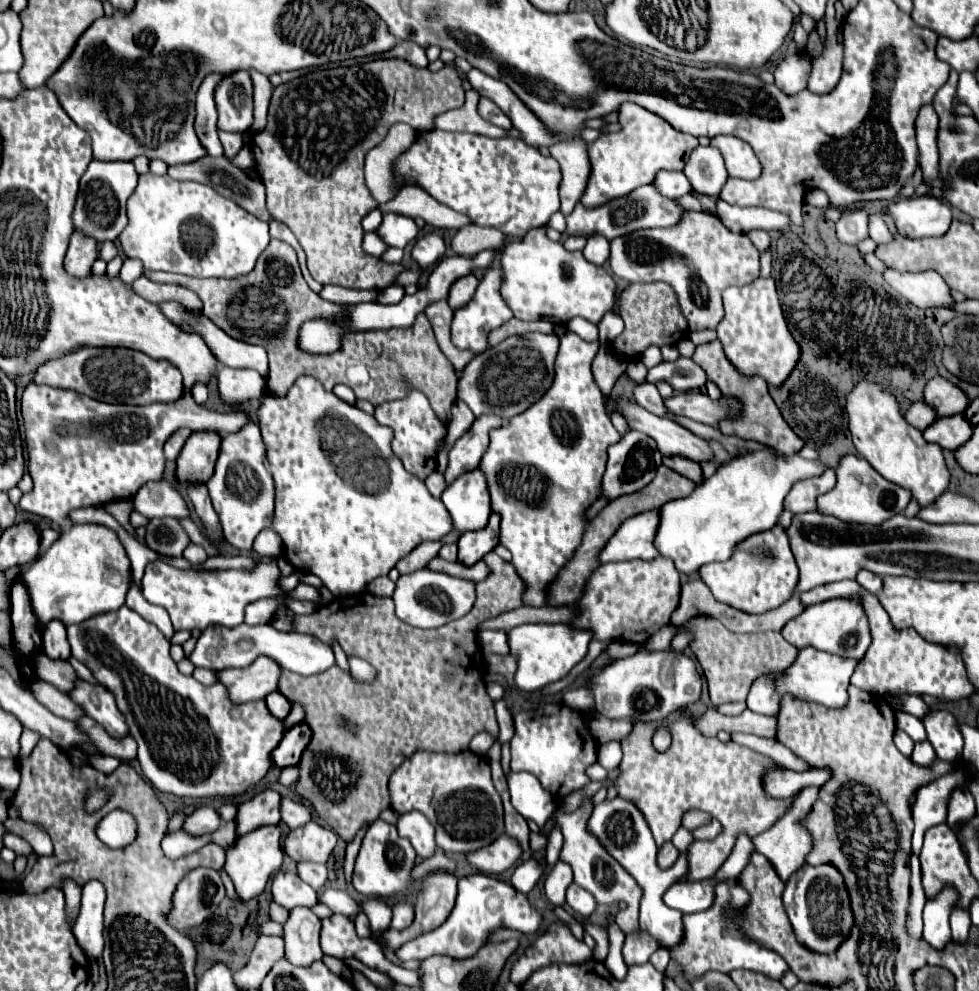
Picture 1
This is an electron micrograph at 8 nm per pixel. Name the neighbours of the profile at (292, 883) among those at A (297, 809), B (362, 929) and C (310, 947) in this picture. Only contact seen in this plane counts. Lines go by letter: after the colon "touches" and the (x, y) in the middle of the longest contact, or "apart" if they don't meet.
A: apart
B: apart
C: touches (301, 906)

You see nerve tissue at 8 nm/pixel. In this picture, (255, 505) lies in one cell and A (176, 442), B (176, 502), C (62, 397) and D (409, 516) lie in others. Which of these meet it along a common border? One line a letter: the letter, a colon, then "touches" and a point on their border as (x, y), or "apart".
A: apart
B: apart
C: touches (237, 430)
D: touches (268, 472)

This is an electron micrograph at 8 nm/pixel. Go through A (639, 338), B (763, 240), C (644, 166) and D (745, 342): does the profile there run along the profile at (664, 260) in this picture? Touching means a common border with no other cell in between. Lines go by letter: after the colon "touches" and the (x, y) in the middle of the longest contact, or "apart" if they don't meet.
A: touches (672, 292)
B: touches (752, 243)
C: apart
D: touches (722, 297)

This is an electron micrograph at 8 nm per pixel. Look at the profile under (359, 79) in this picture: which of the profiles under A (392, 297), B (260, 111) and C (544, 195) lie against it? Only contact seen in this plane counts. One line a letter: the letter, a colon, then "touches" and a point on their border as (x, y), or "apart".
A: touches (386, 286)
B: touches (267, 113)
C: touches (426, 132)

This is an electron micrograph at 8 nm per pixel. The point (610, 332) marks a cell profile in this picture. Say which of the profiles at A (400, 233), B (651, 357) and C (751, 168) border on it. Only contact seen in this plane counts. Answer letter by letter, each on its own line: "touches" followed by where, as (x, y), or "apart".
A: apart
B: apart
C: apart

